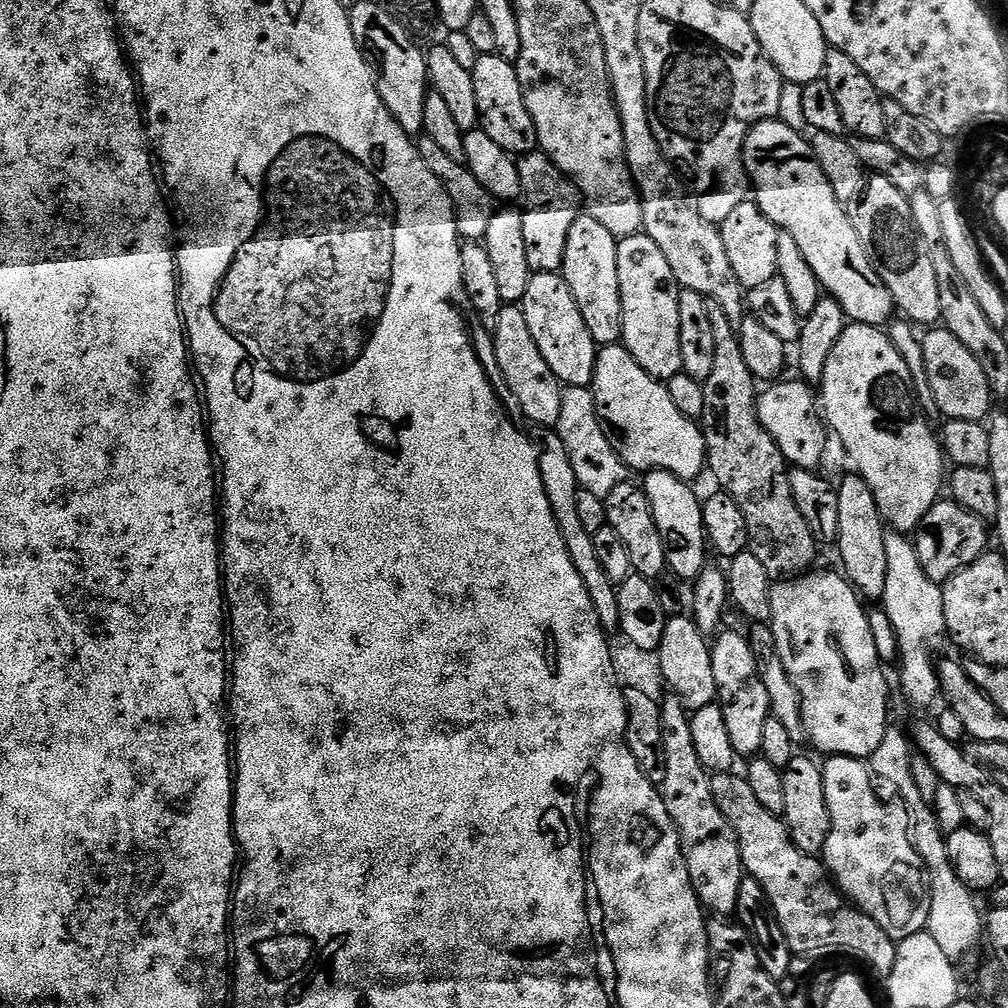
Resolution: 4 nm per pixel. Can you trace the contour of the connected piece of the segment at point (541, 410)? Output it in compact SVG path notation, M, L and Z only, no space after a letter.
M506 306L502 314L498 314L498 326L491 337L498 370L502 370L502 378L506 378L508 392L514 394L523 419L533 420L533 425L542 428L555 429L558 414L562 414L564 388L546 358L542 358L542 350L538 350L538 342L534 342L534 334L530 334L523 307Z

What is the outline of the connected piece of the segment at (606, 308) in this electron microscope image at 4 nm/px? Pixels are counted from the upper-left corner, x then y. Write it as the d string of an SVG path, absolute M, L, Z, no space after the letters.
M591 214L576 217L566 238L566 254L562 269L564 281L578 302L582 322L597 346L621 343L624 334L622 322L622 290L618 286L618 238Z

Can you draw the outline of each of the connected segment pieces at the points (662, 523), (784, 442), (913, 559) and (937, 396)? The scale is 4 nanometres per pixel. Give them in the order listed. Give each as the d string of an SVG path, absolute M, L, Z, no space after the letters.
M653 470L643 477L642 487L646 498L650 502L650 510L654 514L654 522L658 526L658 534L664 543L668 568L680 580L695 581L696 577L704 571L704 548L706 552L706 537L704 534L704 510L701 497L696 497L693 485L687 480L679 480L673 472L661 472Z
M803 378L795 379L781 379L779 382L769 383L765 387L768 389L765 392L763 389L757 395L756 413L762 426L768 429L770 438L776 440L789 465L816 470L821 467L819 464L824 460L824 451L828 448L830 432L818 407L818 396L813 385Z
M895 530L888 532L886 562L888 574L882 607L898 638L900 688L914 707L928 708L935 700L941 699L940 675L936 673L937 661L932 660L932 655L936 652L940 635L943 637L946 632L944 590L941 585L926 578L926 570L922 570L922 562L918 562L915 543L905 533Z
M933 327L923 333L926 374L929 375L930 389L934 392L934 399L940 407L941 417L950 420L978 420L989 419L994 407L994 397L990 386L986 382L986 374L982 374L982 366L978 366L978 358L954 338L947 328Z

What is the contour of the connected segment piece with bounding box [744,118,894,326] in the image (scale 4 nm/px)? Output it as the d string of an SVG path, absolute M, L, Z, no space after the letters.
M783 119L764 120L755 124L748 132L744 143L744 165L748 171L748 179L754 189L754 199L760 208L774 222L776 227L788 232L798 242L802 254L806 254L806 262L818 278L821 289L831 299L836 300L844 311L849 321L858 324L871 324L884 326L893 319L894 305L892 295L882 282L882 278L872 268L870 258L858 238L858 230L854 230L849 209L836 199L834 186L822 174L822 166L816 161L812 153L811 143L803 140L788 124L783 124Z

